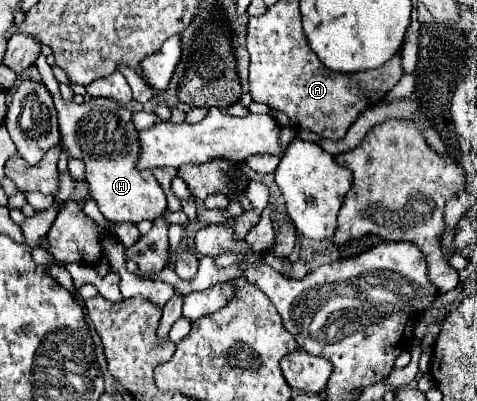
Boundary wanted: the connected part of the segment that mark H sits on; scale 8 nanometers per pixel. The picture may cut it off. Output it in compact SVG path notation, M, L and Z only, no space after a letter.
M58 91L52 93L56 111L58 111L58 123L60 123L60 133L62 141L66 143L68 155L70 157L82 157L86 163L86 181L90 187L90 197L96 199L100 213L112 221L112 223L140 223L144 219L154 221L154 217L160 217L166 211L166 193L162 191L160 183L152 175L152 171L138 171L136 161L138 161L138 131L132 125L132 113L128 107L114 99L90 99L88 103L76 105L74 101L64 101Z

